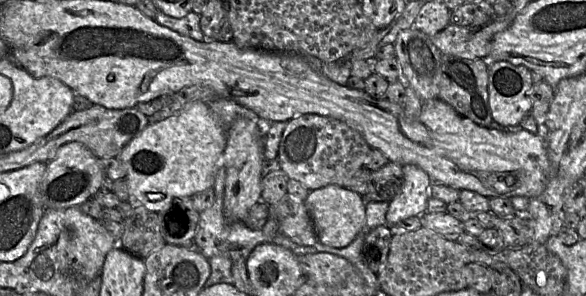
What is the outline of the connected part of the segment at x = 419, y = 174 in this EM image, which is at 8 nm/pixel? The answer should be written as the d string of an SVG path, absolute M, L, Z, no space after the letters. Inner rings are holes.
M404 165L403 184L399 193L389 202L386 213L387 226L397 224L409 217L420 217L426 212L433 183L428 174L416 165Z

